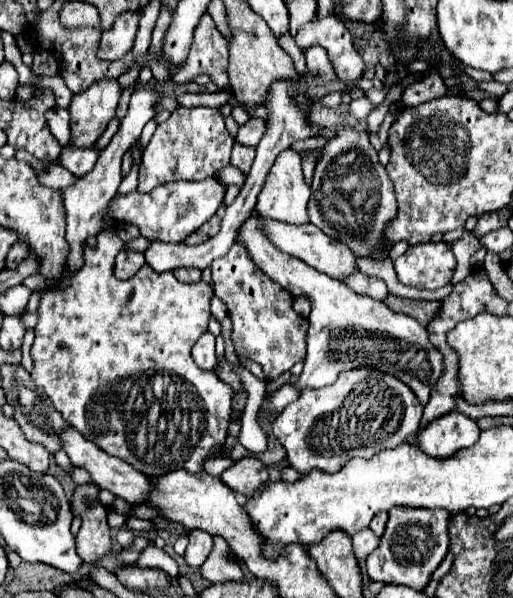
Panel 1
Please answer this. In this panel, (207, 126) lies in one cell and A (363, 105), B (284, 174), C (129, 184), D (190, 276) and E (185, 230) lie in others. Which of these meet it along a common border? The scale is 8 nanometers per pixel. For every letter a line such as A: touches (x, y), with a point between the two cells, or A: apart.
A: apart
B: apart
C: touches (137, 178)
D: apart
E: touches (172, 181)

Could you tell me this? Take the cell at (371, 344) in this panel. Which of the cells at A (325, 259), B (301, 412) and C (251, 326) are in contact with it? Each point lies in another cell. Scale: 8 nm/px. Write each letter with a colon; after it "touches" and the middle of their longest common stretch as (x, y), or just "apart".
A: touches (295, 256)
B: touches (350, 369)
C: touches (262, 270)

